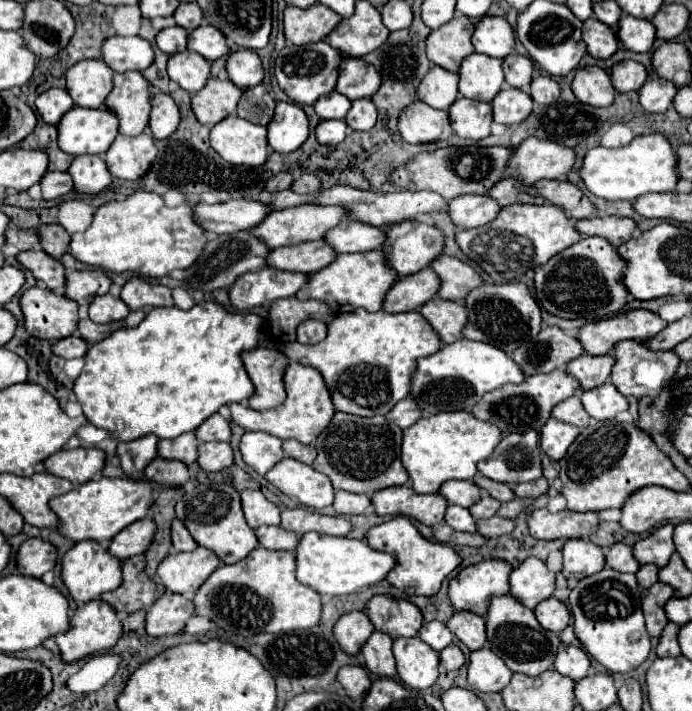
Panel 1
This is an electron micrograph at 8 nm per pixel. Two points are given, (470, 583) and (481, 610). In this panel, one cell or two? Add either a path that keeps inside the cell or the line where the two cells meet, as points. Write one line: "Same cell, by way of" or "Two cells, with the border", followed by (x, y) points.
Same cell, by way of (476, 597)

